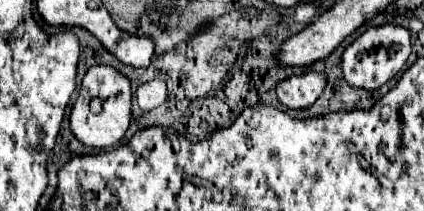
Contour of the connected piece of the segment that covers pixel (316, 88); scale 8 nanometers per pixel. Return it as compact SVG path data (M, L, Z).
M314 71L293 75L276 87L278 101L292 110L310 107L320 97L326 83L326 76Z

